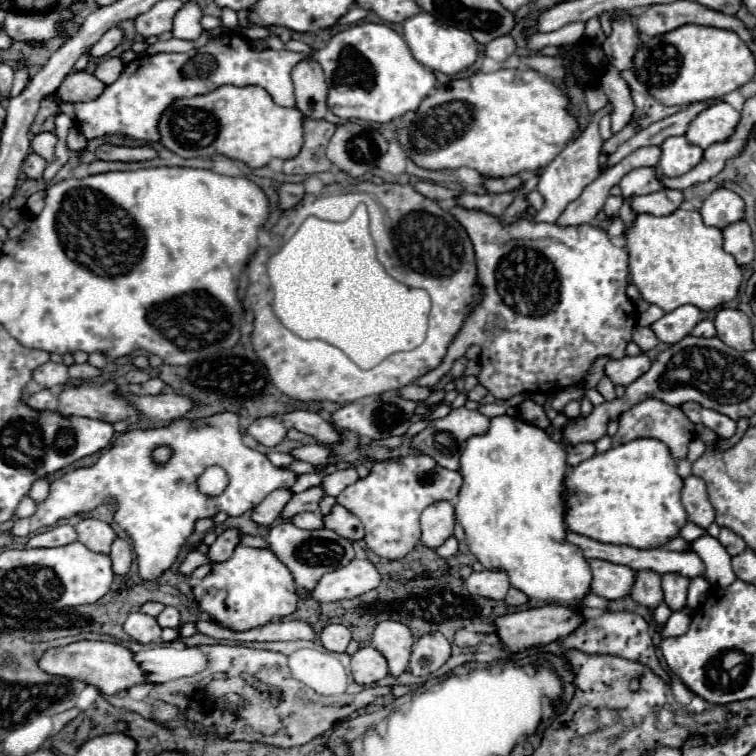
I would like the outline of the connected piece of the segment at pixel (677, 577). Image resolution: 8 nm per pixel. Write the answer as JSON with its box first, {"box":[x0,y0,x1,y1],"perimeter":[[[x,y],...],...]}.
{"box":[661,574,689,610],"perimeter":[[[663,574],[661,576],[661,584],[663,584],[663,594],[665,594],[665,602],[671,610],[681,610],[687,604],[687,588],[689,588],[689,578],[681,576],[681,574]]]}

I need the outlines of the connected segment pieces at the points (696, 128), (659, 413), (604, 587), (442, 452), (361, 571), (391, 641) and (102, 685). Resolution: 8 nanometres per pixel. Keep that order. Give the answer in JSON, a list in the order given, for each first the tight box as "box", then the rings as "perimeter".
[{"box":[685,100,739,150],"perimeter":[[[715,100],[711,102],[709,108],[705,108],[695,116],[695,120],[689,124],[685,132],[685,138],[689,144],[701,146],[705,150],[715,142],[727,140],[733,134],[737,122],[739,112],[731,108],[727,102]]]},{"box":[613,398,693,460],"perimeter":[[[647,398],[635,404],[619,418],[619,430],[613,436],[613,444],[625,444],[635,438],[657,438],[663,444],[667,444],[675,460],[681,460],[681,458],[687,458],[687,444],[693,438],[693,422],[683,414],[681,408],[667,406],[665,402],[659,402],[655,398]]]},{"box":[589,560,635,600],"perimeter":[[[589,560],[589,568],[593,574],[591,592],[603,596],[607,600],[623,598],[631,592],[635,572],[629,566],[613,564],[607,560]]]},{"box":[413,406,489,470],"perimeter":[[[465,406],[453,408],[447,416],[437,418],[437,420],[431,420],[431,422],[427,424],[427,428],[421,430],[421,432],[413,438],[413,446],[415,446],[419,452],[431,456],[439,466],[443,466],[443,468],[447,468],[447,470],[457,470],[457,468],[459,468],[459,454],[461,454],[461,450],[463,450],[467,438],[471,438],[471,436],[475,436],[475,434],[483,434],[483,432],[487,430],[487,426],[489,426],[489,418],[483,416],[483,414],[479,414],[477,410],[467,410]]]},{"box":[309,560,381,602],"perimeter":[[[351,560],[347,566],[323,574],[317,586],[309,592],[317,602],[337,602],[361,596],[379,586],[381,576],[369,560]]]},{"box":[371,620,413,676],"perimeter":[[[395,620],[379,622],[373,630],[371,644],[387,658],[389,672],[393,676],[401,676],[407,670],[413,634],[403,622],[395,622]]]},{"box":[39,640,149,694],"perimeter":[[[81,640],[81,642],[61,646],[61,648],[53,648],[43,654],[43,658],[39,660],[39,666],[43,666],[47,674],[77,678],[87,684],[93,684],[101,690],[101,694],[117,694],[137,684],[149,684],[147,672],[141,668],[141,664],[137,664],[135,654],[127,646],[117,644],[117,642]]]}]

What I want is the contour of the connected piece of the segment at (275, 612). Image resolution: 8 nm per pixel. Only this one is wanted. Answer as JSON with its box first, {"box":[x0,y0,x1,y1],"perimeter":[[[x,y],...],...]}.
{"box":[193,546,297,632],"perimeter":[[[237,546],[233,556],[225,562],[211,562],[211,572],[193,582],[193,596],[205,614],[219,626],[233,632],[253,630],[273,620],[289,616],[297,608],[297,588],[293,574],[275,558],[271,550]]]}

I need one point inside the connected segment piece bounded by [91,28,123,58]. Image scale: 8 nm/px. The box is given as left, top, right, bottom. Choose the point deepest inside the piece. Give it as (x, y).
(110, 39)

